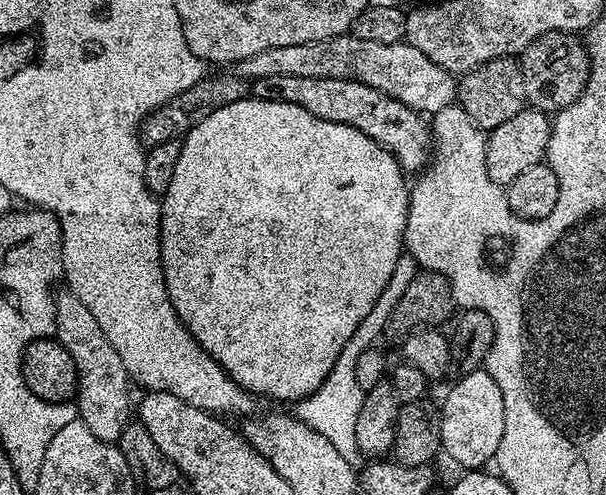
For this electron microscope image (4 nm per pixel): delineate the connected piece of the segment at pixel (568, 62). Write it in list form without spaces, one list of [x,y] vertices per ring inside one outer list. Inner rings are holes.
[[[547,32],[527,46],[519,56],[525,102],[550,115],[576,102],[589,79],[589,55],[583,40],[573,33]]]

